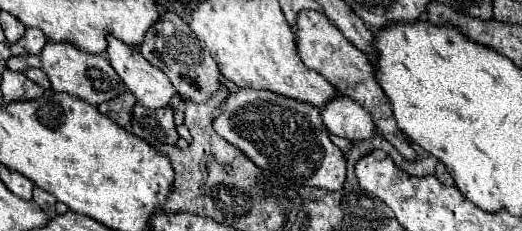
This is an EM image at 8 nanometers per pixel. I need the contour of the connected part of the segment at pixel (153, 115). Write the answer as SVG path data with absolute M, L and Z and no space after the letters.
M136 104L132 108L130 124L132 124L132 132L154 148L162 144L176 144L178 140L178 132L172 120L170 106L150 110L150 108Z

